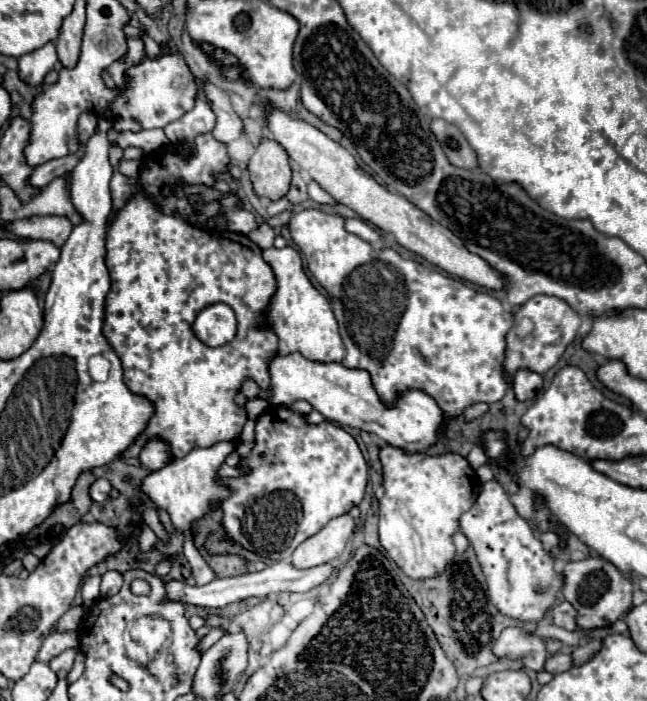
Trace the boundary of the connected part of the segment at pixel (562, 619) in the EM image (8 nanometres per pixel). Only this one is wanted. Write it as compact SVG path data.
M561 601L559 605L553 607L553 621L555 625L563 627L563 629L577 629L577 611L571 607L571 603Z

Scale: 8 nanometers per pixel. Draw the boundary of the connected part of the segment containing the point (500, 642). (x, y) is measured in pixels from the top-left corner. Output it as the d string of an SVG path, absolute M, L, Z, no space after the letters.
M505 629L501 637L497 639L493 653L497 657L509 657L509 659L521 659L527 669L541 673L547 661L547 649L545 643L537 637L525 635L521 629Z

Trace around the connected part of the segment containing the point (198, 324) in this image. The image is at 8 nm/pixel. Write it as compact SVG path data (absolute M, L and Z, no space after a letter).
M213 303L211 307L205 307L199 311L193 323L195 337L209 347L229 343L235 337L235 327L235 313L225 303Z

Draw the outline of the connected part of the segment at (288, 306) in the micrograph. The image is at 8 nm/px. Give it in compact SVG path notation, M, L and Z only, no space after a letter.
M271 247L263 251L263 259L271 265L277 277L277 293L269 307L269 323L271 323L271 329L279 337L279 353L285 355L285 353L299 351L303 357L311 361L341 363L345 355L345 347L337 329L337 319L333 315L331 303L311 285L309 277L303 271L303 263L297 249Z

